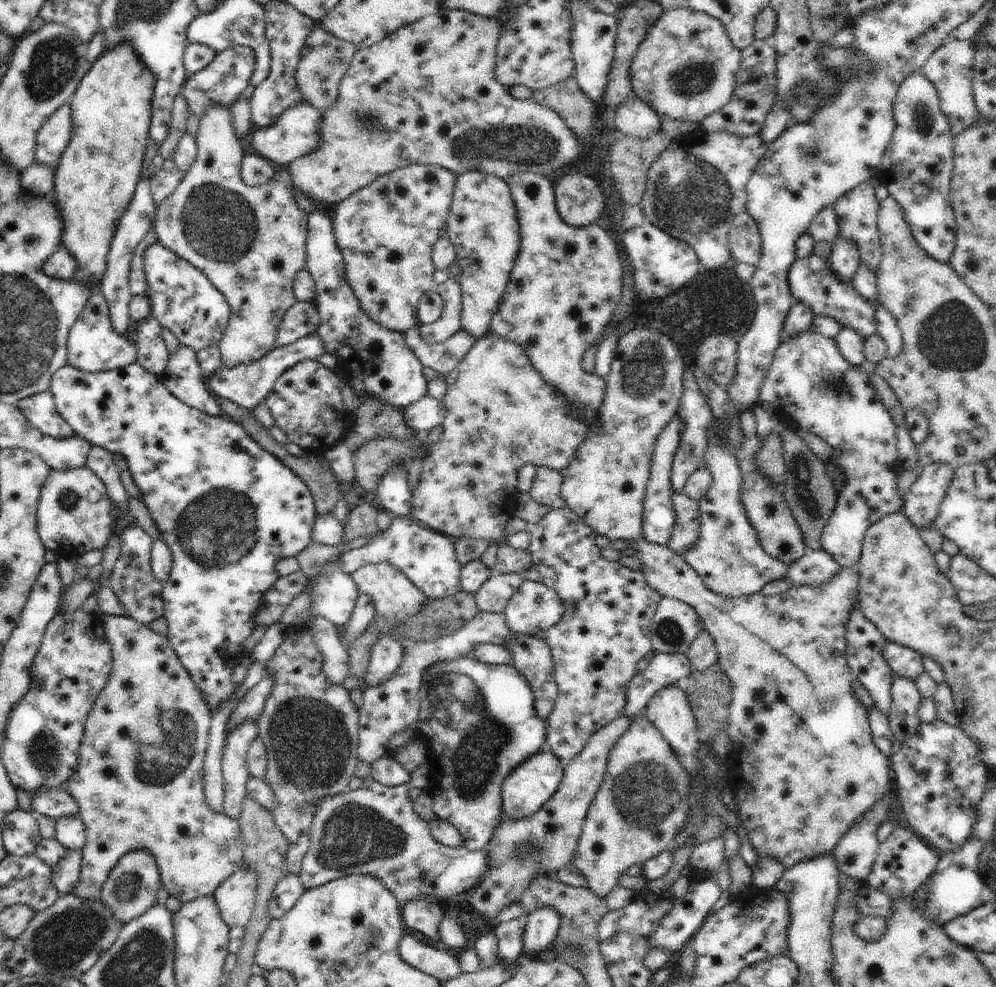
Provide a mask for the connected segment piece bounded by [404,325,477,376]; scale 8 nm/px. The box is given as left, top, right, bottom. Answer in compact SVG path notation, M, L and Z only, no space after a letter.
M419 325L408 328L404 334L408 346L412 348L412 352L416 354L416 358L420 360L423 366L433 368L444 376L456 368L456 364L468 354L470 348L477 341L464 328L457 330L444 342L432 346L422 340L419 335Z

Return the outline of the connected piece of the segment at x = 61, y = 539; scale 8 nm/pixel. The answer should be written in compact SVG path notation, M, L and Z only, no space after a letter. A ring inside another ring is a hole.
M86 465L67 471L52 470L42 486L37 508L37 530L45 550L56 552L59 558L77 558L95 549L103 551L116 532L114 525L117 524L117 513L113 506L104 481Z

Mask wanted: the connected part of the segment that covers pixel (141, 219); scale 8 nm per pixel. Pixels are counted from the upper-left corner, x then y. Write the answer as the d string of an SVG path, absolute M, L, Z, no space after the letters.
M141 178L138 181L134 196L130 204L128 204L128 208L122 214L122 218L120 218L118 228L116 229L116 234L114 234L114 238L110 243L110 250L107 254L107 269L101 280L100 292L106 298L110 311L110 320L112 320L112 326L118 336L130 337L135 327L135 323L130 316L129 308L130 302L133 299L133 294L129 287L129 272L134 249L144 236L150 232L155 221L157 206L154 204L154 200L152 200L150 180L151 178Z

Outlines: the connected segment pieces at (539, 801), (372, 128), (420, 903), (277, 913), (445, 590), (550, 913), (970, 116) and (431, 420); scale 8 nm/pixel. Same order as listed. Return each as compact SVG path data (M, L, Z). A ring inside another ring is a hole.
M551 751L538 752L516 766L502 785L501 798L504 817L510 820L520 820L536 814L536 810L540 810L540 807L544 806L544 803L548 802L552 794L558 790L565 766L566 762L554 756Z
M438 10L434 14L414 22L396 32L392 32L382 38L380 42L357 50L352 57L350 68L346 70L346 74L340 80L339 94L340 98L336 100L336 104L324 112L324 120L320 124L320 150L294 160L286 169L291 174L293 185L298 188L300 192L304 192L308 198L312 198L314 202L323 205L330 210L335 205L340 204L345 198L354 194L369 184L372 184L379 176L390 173L393 170L406 167L412 163L430 166L441 166L442 168L455 172L458 176L468 171L476 170L482 174L495 174L502 180L508 180L512 174L532 171L534 174L547 175L554 170L566 168L566 166L575 165L574 162L578 160L580 152L582 152L582 144L579 145L578 138L572 134L572 130L556 114L554 110L546 108L541 104L528 100L516 100L509 88L502 86L494 76L496 70L496 51L498 39L500 38L500 30L503 26L498 20L494 18L484 18L478 14L468 12L466 10Z
M412 900L402 909L402 920L405 927L416 932L422 932L431 940L440 942L440 925L444 920L444 910L438 903L425 902L424 900Z
M284 874L268 902L268 916L273 919L282 918L296 904L296 900L304 894L304 891L299 875Z
M410 514L394 516L388 530L377 532L373 537L365 546L346 551L338 557L342 572L352 574L362 566L388 562L402 570L408 580L430 599L449 597L461 590L460 573L463 566L456 558L455 538L414 522Z
M544 906L528 915L524 928L524 946L522 954L527 959L534 959L539 954L546 953L553 944L560 926L560 916L554 908Z
M948 37L918 71L936 87L938 98L940 98L940 108L946 115L946 118L948 118L948 124L952 128L952 136L955 139L960 134L964 134L964 130L972 128L977 123L978 116L980 115L974 100L974 57L975 46L973 41Z
M428 394L403 408L404 422L407 422L408 428L417 435L424 435L441 425L446 412L444 401L440 402Z

